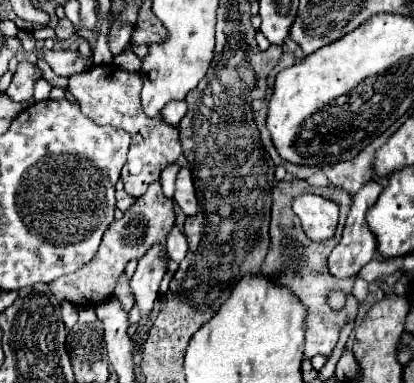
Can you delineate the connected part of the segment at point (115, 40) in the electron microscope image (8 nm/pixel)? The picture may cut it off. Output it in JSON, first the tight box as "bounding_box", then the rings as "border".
{"bounding_box":[108,22,132,56],"border":[[[118,22],[112,24],[110,34],[108,34],[108,46],[110,46],[110,52],[114,56],[124,52],[126,44],[130,42],[130,34],[132,34],[132,26],[130,24],[118,24]]]}

